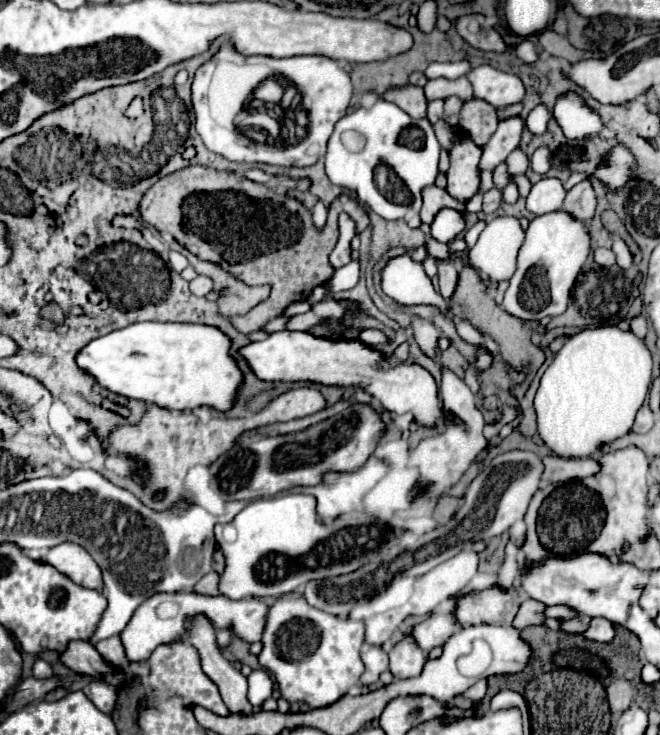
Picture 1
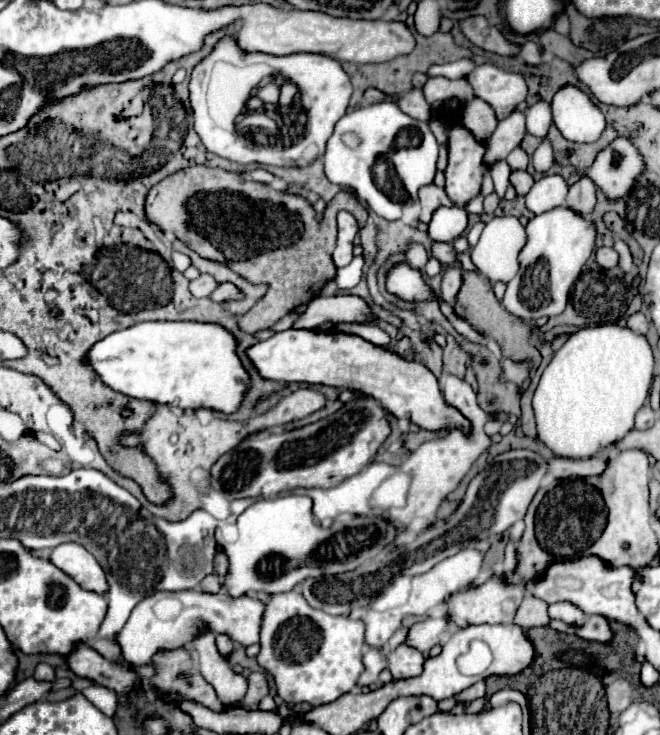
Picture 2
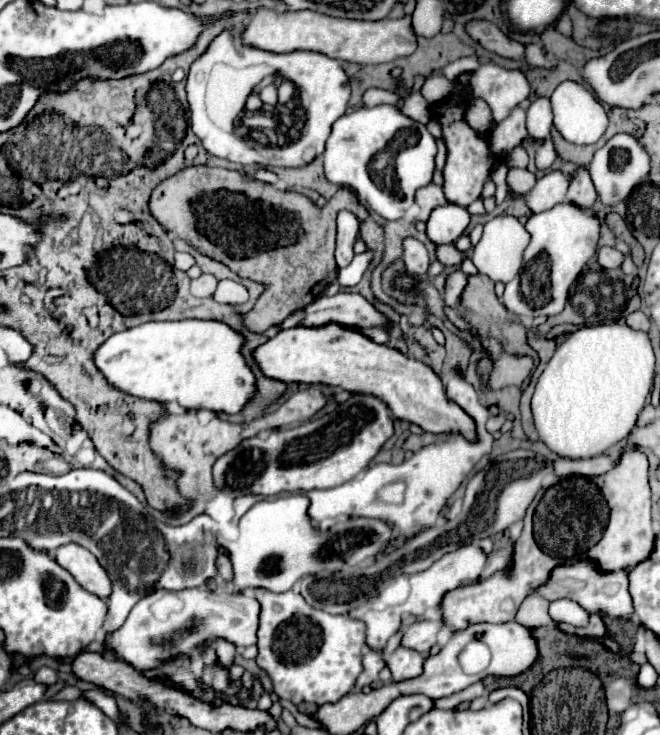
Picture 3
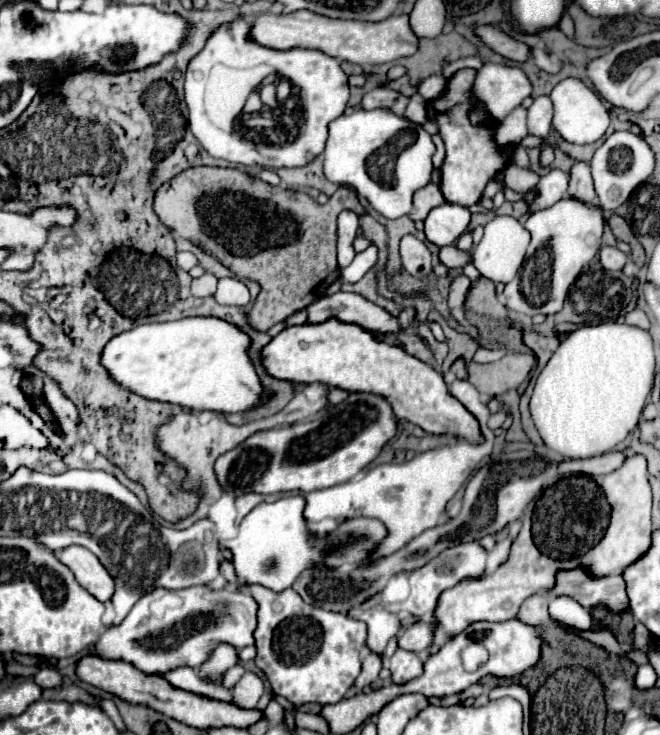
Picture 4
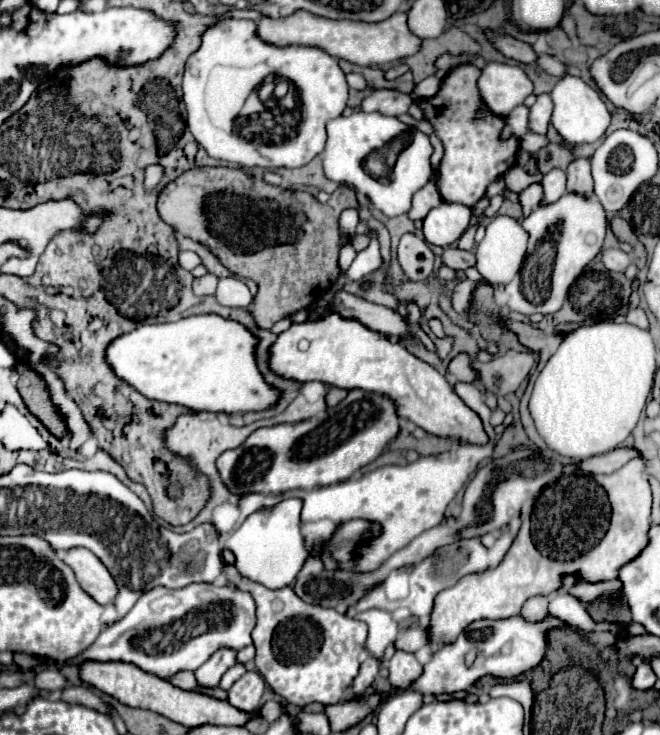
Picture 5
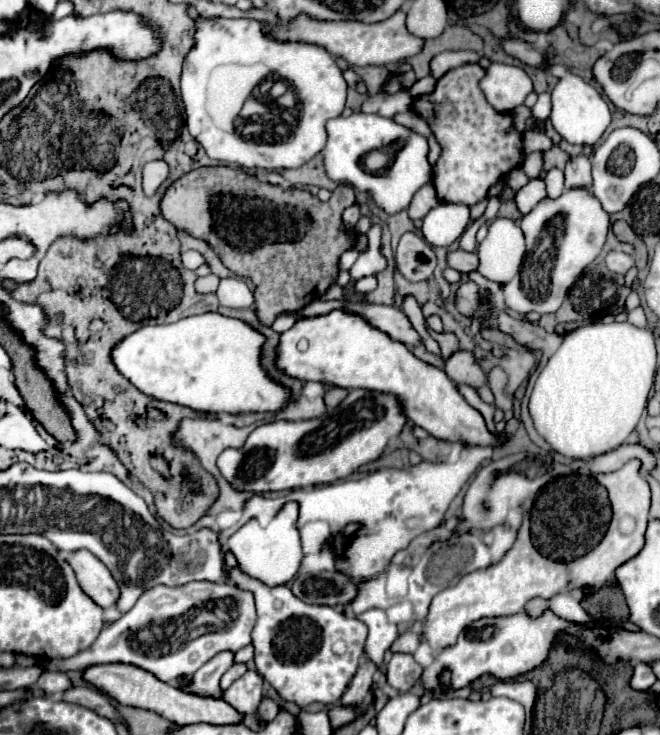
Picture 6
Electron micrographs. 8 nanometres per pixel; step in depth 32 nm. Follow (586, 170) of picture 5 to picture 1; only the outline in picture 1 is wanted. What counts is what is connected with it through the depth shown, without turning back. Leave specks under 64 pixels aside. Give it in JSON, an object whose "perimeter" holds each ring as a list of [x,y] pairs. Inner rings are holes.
{"perimeter":[[[588,180],[576,184],[564,198],[562,210],[580,222],[590,222],[596,208],[596,196]]]}

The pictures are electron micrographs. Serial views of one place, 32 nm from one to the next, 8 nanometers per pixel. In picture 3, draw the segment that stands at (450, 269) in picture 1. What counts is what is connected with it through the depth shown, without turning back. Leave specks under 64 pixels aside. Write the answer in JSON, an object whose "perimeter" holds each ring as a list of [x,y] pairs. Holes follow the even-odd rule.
{"perimeter":[[[450,270],[448,272],[446,284],[444,284],[444,294],[442,294],[446,306],[456,308],[456,304],[460,302],[460,292],[464,290],[464,280],[466,280],[466,274],[462,270]]]}

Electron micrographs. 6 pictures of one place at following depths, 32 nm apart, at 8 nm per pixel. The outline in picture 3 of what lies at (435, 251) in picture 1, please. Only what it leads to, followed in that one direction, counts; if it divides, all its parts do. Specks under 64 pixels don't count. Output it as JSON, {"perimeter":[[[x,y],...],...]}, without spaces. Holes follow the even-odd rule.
{"perimeter":[[[440,244],[436,246],[436,258],[444,264],[444,266],[460,266],[464,252],[456,250],[454,244]]]}

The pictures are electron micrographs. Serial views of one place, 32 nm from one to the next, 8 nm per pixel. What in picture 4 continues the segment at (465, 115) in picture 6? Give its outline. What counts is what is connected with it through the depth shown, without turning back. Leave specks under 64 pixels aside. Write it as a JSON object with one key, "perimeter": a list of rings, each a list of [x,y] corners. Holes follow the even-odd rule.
{"perimeter":[[[476,70],[456,72],[450,78],[444,96],[428,102],[428,118],[438,124],[440,138],[446,144],[446,160],[442,166],[440,190],[448,202],[460,206],[472,206],[474,202],[480,200],[484,186],[496,176],[498,170],[502,170],[510,162],[510,150],[512,150],[512,148],[496,148],[496,144],[492,144],[492,132],[494,132],[492,124],[488,126],[470,124],[468,114],[476,102],[472,92],[472,76],[476,76]]]}

